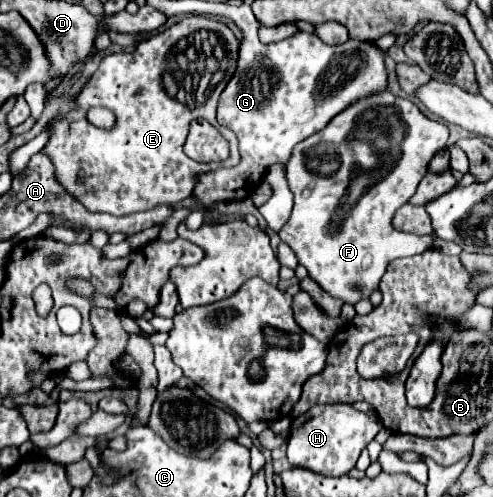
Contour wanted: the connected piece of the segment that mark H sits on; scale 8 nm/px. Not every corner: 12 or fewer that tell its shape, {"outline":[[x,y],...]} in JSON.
{"outline":[[321,404],[297,416],[287,460],[349,474],[383,428],[375,414]]}

